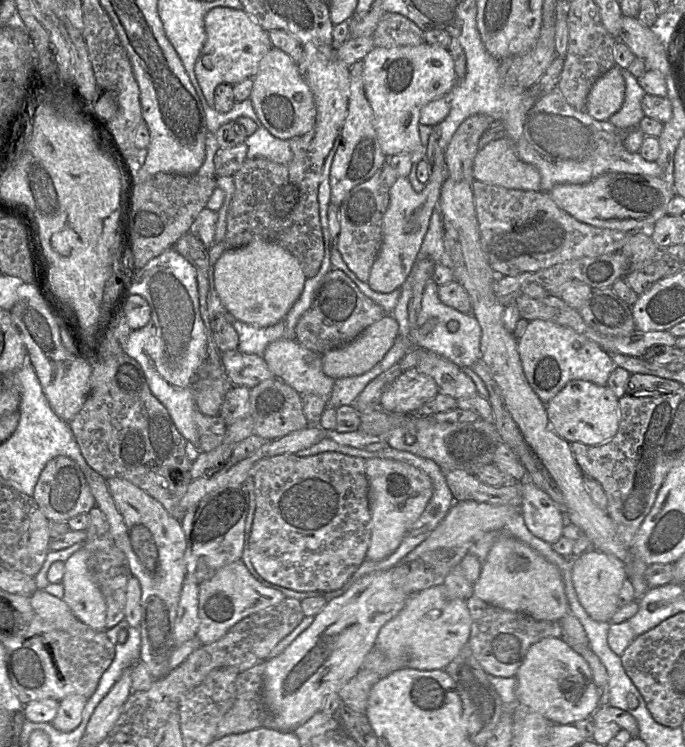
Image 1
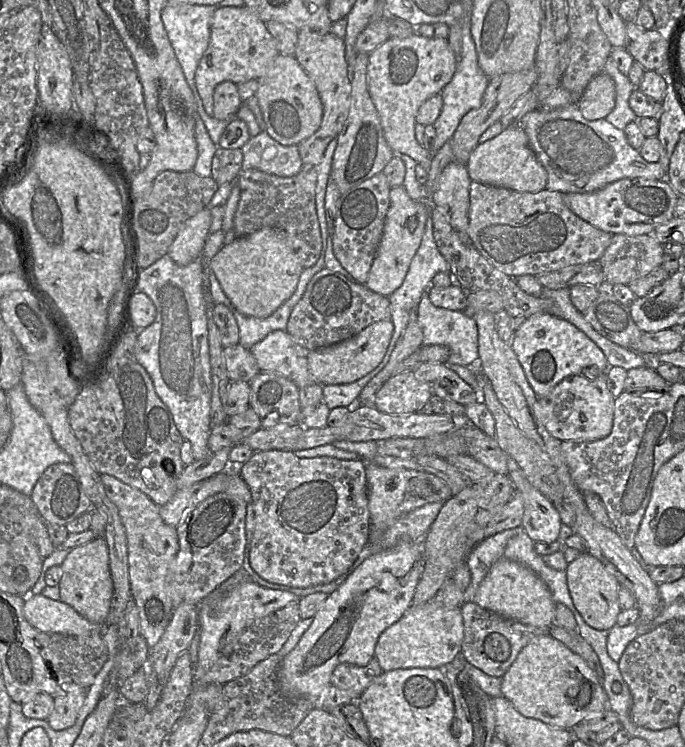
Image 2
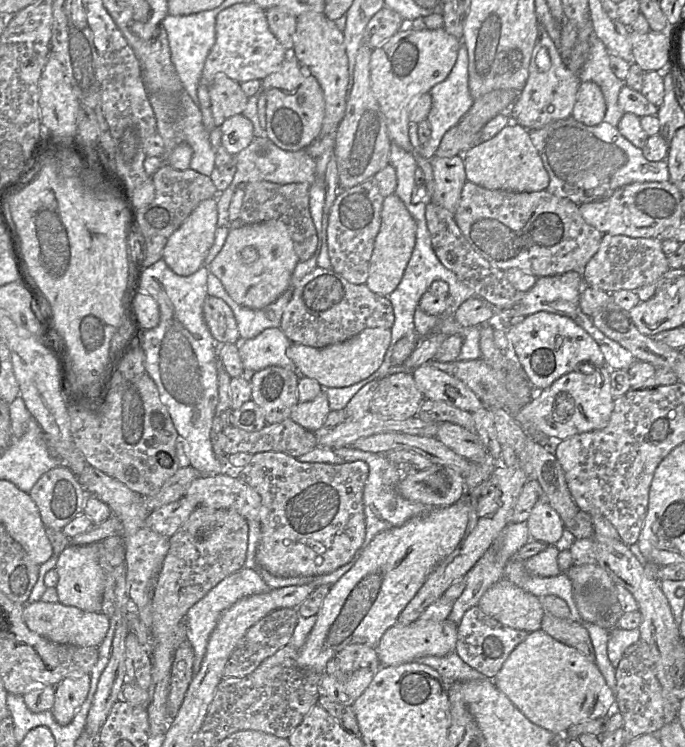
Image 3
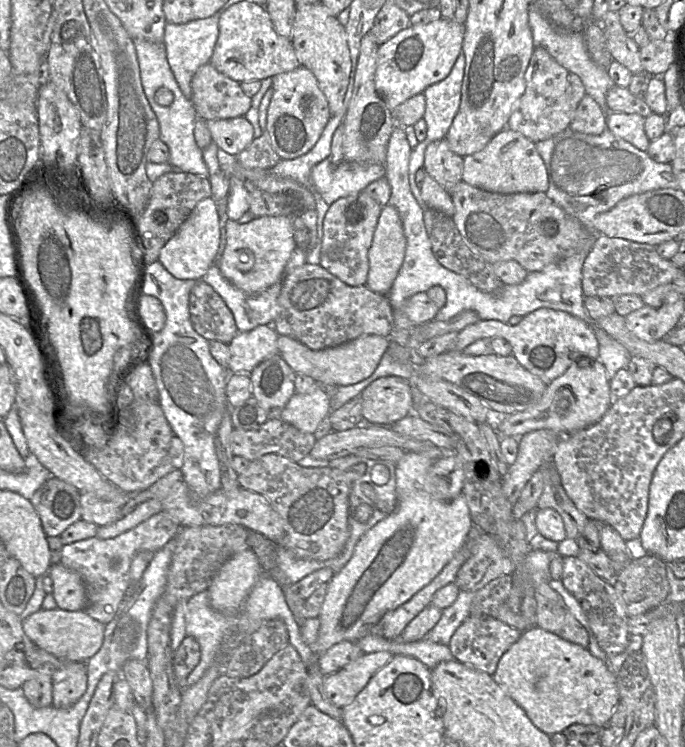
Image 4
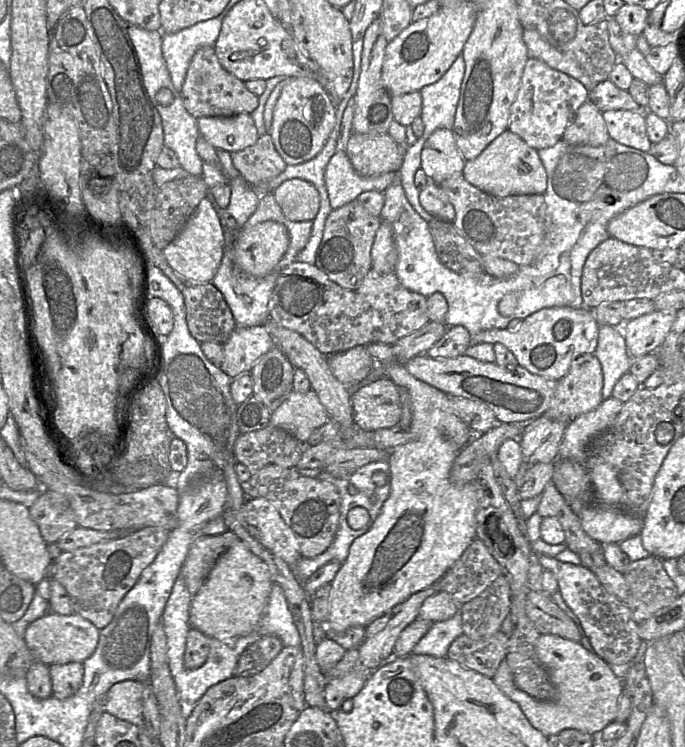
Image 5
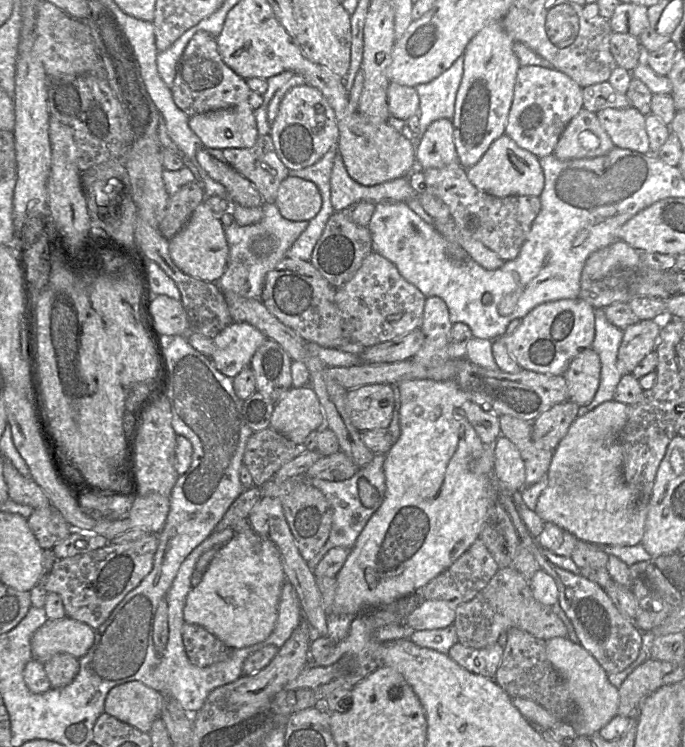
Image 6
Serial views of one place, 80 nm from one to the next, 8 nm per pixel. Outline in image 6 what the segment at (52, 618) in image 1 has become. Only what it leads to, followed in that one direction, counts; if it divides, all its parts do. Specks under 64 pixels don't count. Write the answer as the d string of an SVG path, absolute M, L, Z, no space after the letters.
M64 617L47 621L31 638L33 659L44 664L58 653L67 653L80 659L92 647L95 630L84 622Z

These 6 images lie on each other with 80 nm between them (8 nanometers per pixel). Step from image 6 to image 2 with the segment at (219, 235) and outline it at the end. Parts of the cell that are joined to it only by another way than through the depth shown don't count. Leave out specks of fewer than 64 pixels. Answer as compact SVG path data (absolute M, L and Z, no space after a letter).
M205 207L191 217L179 231L167 254L179 266L187 266L202 255L210 234L211 213Z

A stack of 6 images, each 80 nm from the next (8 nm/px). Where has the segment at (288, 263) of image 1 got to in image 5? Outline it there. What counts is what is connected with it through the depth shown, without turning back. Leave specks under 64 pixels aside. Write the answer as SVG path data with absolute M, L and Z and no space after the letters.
M264 221L251 228L240 228L233 243L233 261L253 277L270 274L289 247L287 228L275 221Z

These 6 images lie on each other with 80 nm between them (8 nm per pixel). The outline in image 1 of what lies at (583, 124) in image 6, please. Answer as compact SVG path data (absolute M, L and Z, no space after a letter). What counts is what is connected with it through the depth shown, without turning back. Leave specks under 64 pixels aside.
M613 66L592 85L585 111L596 120L608 120L618 112L625 98L625 80L621 68Z

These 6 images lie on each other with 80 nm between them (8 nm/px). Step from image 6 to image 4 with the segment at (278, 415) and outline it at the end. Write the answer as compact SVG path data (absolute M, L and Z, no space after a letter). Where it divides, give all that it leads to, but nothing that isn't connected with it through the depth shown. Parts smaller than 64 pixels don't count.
M319 386L308 394L295 393L284 407L280 419L305 433L314 434L331 412L329 394Z

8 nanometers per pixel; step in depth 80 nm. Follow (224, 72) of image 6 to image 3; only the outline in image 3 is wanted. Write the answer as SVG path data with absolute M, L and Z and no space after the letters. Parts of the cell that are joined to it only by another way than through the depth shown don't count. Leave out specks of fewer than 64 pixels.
M218 74L209 86L211 111L216 127L226 119L242 114L248 97L242 91L240 83L225 74Z

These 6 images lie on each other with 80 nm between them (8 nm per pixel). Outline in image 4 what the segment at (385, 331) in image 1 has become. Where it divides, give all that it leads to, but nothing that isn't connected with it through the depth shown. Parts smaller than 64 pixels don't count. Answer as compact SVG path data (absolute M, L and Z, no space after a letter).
M279 335L277 340L279 354L295 373L311 377L321 387L349 386L368 378L379 365L389 343L387 337L364 335L339 346L312 350L292 337Z

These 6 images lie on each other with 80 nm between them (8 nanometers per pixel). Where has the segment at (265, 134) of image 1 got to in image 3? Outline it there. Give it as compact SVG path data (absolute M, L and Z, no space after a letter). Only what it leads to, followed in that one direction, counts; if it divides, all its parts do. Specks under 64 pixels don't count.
M254 137L251 143L236 155L236 172L229 186L240 183L268 181L280 185L291 183L313 184L316 181L316 161L305 149L291 152L280 149L268 137Z

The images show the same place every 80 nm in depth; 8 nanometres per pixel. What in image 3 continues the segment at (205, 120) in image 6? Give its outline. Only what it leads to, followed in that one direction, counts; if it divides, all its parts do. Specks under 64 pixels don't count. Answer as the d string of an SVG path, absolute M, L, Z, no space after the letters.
M242 114L226 119L220 126L221 145L232 155L245 149L253 140L253 124Z

